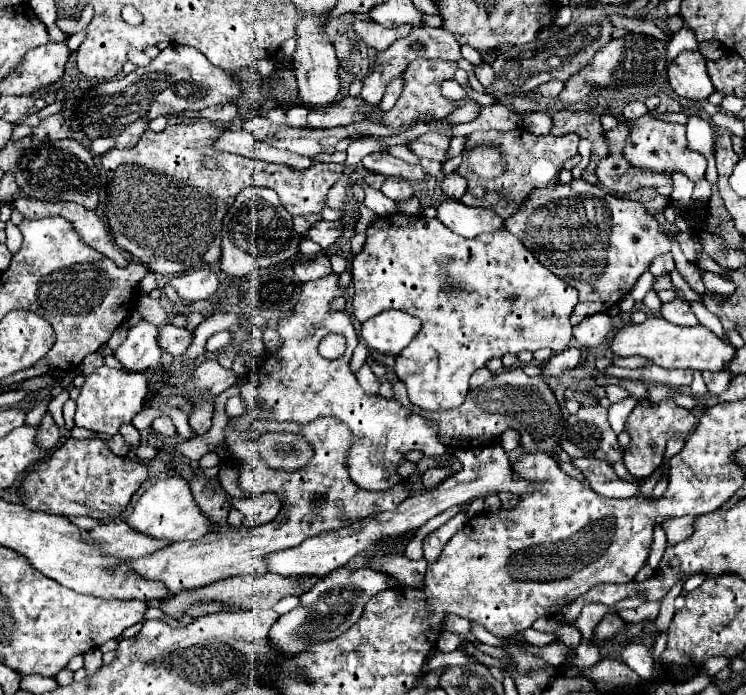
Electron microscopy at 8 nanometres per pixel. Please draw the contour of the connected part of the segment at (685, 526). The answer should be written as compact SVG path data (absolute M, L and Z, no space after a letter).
M686 516L672 518L672 520L666 520L662 524L662 528L664 528L666 536L668 536L668 542L670 544L678 544L678 542L682 542L682 540L692 536L692 532L694 532L694 518L686 518Z

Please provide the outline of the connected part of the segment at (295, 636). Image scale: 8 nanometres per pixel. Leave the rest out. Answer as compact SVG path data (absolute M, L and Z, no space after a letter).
M336 568L328 576L324 576L310 592L300 596L300 606L294 608L292 612L280 616L272 628L270 628L270 644L276 650L282 650L284 654L300 654L306 644L316 642L316 640L332 640L346 632L352 624L358 622L360 612L364 610L364 604L370 600L370 596L382 592L382 588L390 588L386 574L374 572L370 568L360 568L360 570L346 570L346 568Z

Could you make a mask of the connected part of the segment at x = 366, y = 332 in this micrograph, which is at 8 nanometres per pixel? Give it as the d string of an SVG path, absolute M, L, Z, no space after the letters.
M388 310L366 320L360 334L368 348L382 354L398 356L420 332L420 326L422 324L418 318L400 310Z

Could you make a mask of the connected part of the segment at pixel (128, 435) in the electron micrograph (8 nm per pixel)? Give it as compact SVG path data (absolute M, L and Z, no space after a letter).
M122 424L120 434L128 440L128 444L130 444L130 446L138 446L138 442L140 442L140 432L138 432L132 424Z

